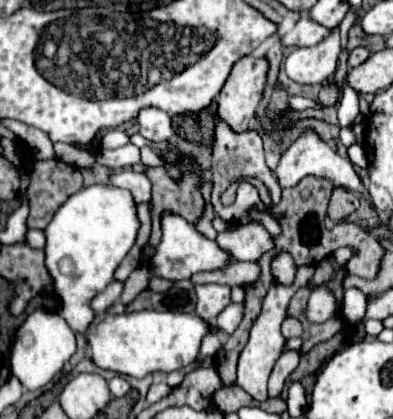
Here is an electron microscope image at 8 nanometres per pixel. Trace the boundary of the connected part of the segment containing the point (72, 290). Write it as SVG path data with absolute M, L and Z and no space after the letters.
M93 184L75 192L53 216L45 228L45 264L55 282L55 292L61 298L61 316L71 330L87 336L89 324L95 318L89 302L95 294L113 282L113 272L133 248L137 230L141 228L137 216L137 202L129 190L113 184Z

